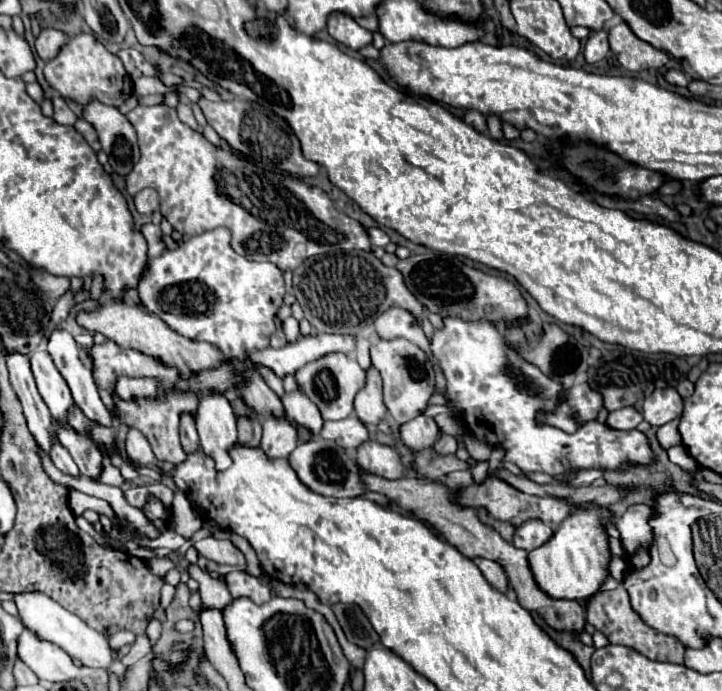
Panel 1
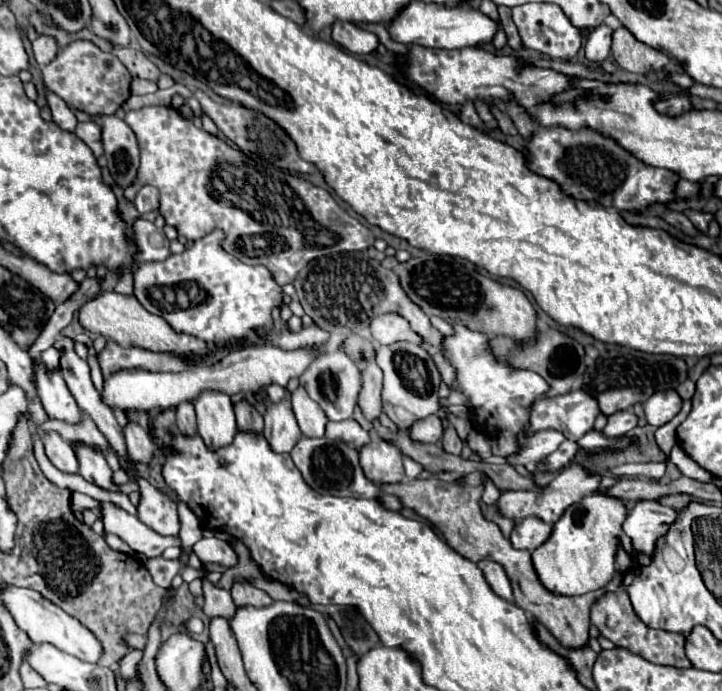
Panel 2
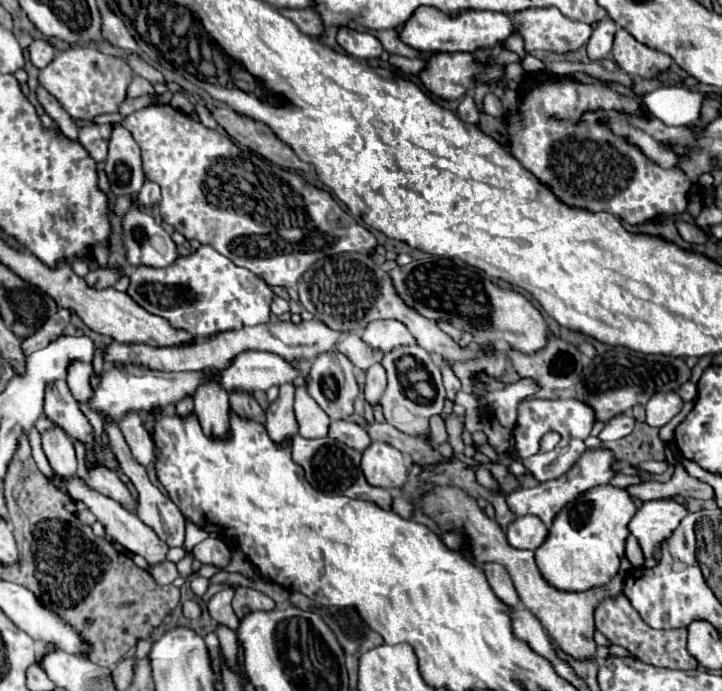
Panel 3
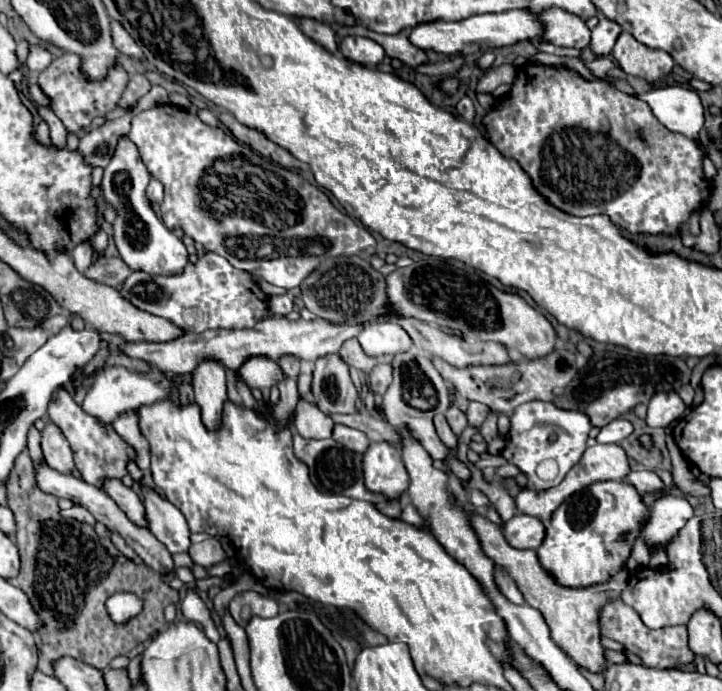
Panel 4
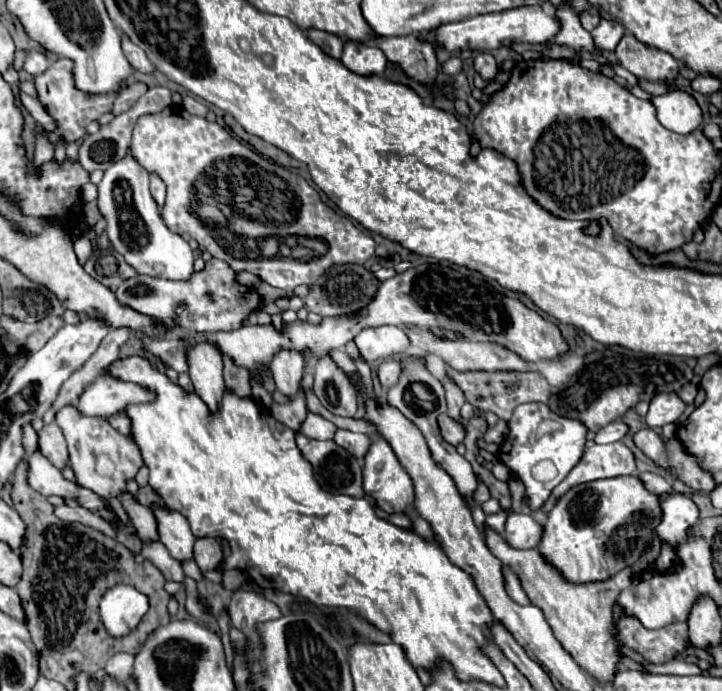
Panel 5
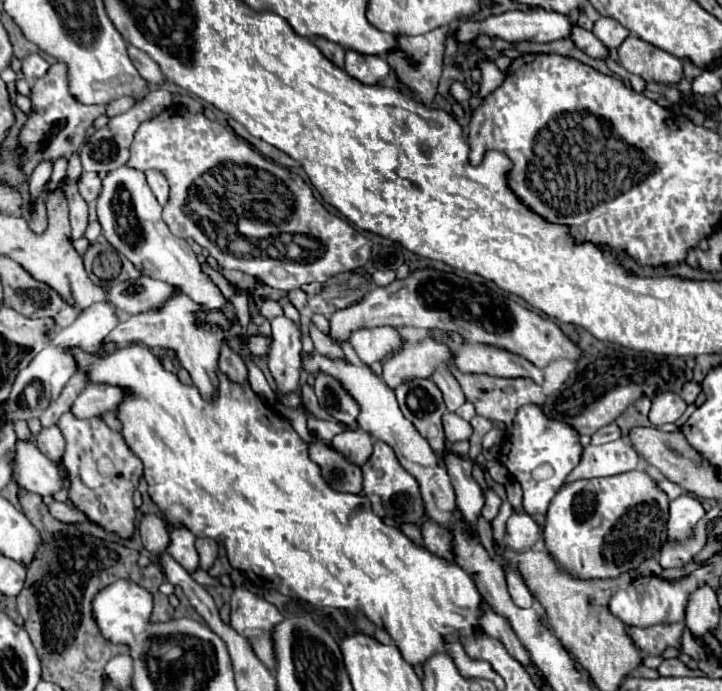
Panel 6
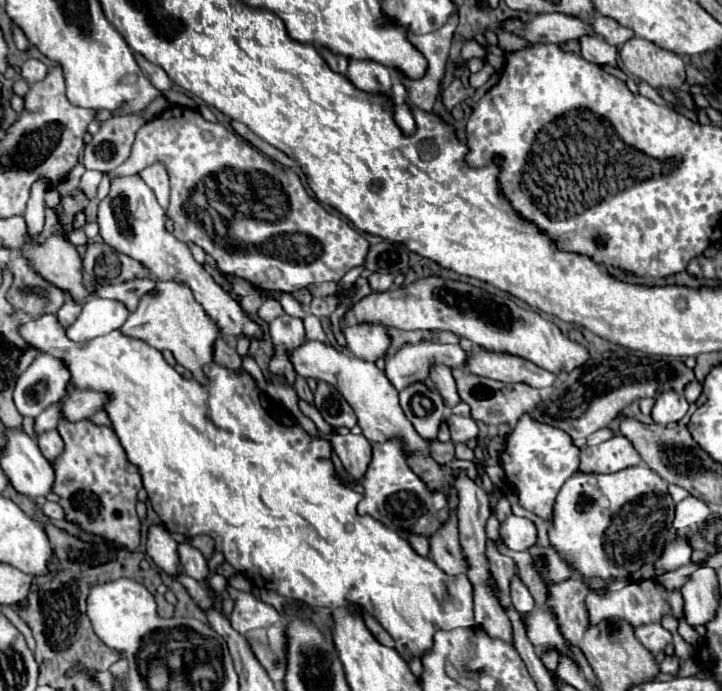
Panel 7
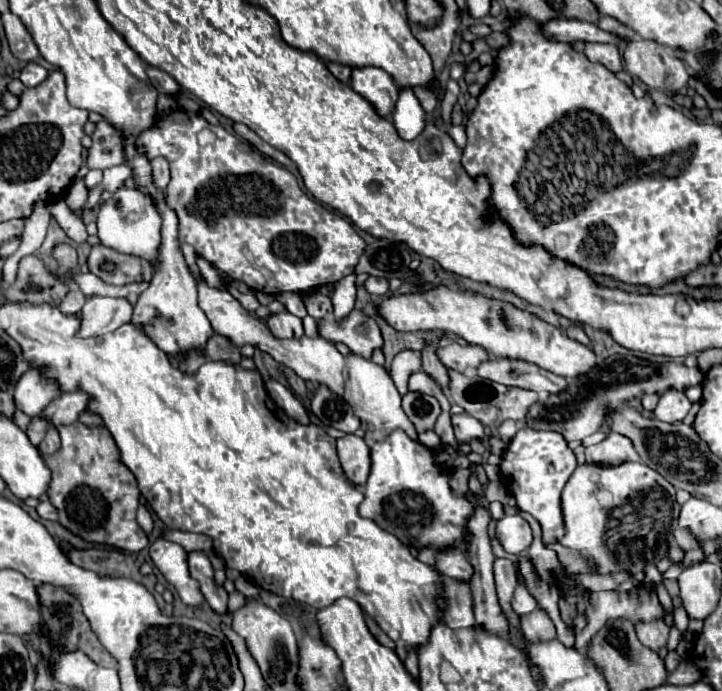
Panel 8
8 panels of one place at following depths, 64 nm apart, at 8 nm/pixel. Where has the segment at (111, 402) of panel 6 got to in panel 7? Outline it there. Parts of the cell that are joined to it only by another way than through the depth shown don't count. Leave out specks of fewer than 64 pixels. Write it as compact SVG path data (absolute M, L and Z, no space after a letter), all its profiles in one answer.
M74 388L64 396L62 414L70 422L78 422L78 420L86 420L92 414L96 414L98 410L102 410L104 404L106 404L106 396L102 396L102 392Z

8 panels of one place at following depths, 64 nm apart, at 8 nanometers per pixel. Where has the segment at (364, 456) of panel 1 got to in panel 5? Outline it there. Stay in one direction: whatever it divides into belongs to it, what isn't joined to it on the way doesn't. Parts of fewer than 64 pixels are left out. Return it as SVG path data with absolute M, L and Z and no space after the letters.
M384 438L374 440L368 454L366 454L366 462L364 462L364 492L368 496L372 496L378 504L380 510L384 510L386 514L392 512L406 512L408 506L412 506L414 502L414 486L412 480L408 476L408 472L402 468L402 464L398 462L394 450L388 446L388 442Z

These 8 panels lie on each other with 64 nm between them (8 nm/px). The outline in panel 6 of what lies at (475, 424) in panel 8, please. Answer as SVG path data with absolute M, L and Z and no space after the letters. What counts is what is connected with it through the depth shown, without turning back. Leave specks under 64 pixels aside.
M446 412L446 414L442 416L442 424L444 424L444 436L446 436L446 440L448 440L450 444L456 444L456 442L460 442L460 440L468 440L470 434L472 434L470 422L462 420L462 418L456 416L456 414Z

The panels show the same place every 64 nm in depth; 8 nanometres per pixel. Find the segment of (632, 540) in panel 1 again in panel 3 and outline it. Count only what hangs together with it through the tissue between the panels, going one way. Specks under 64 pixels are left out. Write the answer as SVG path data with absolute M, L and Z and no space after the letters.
M650 500L638 508L628 530L638 538L644 558L654 556L656 548L674 532L686 514L686 508L674 500Z

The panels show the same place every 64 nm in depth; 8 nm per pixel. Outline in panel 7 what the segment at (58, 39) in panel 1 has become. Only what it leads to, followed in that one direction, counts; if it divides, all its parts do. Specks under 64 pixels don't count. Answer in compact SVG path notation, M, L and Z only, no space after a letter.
M28 58L28 60L22 64L22 78L24 78L26 82L30 82L30 84L42 80L42 78L46 76L46 72L48 72L46 64L42 64L42 62L36 60L36 58Z

